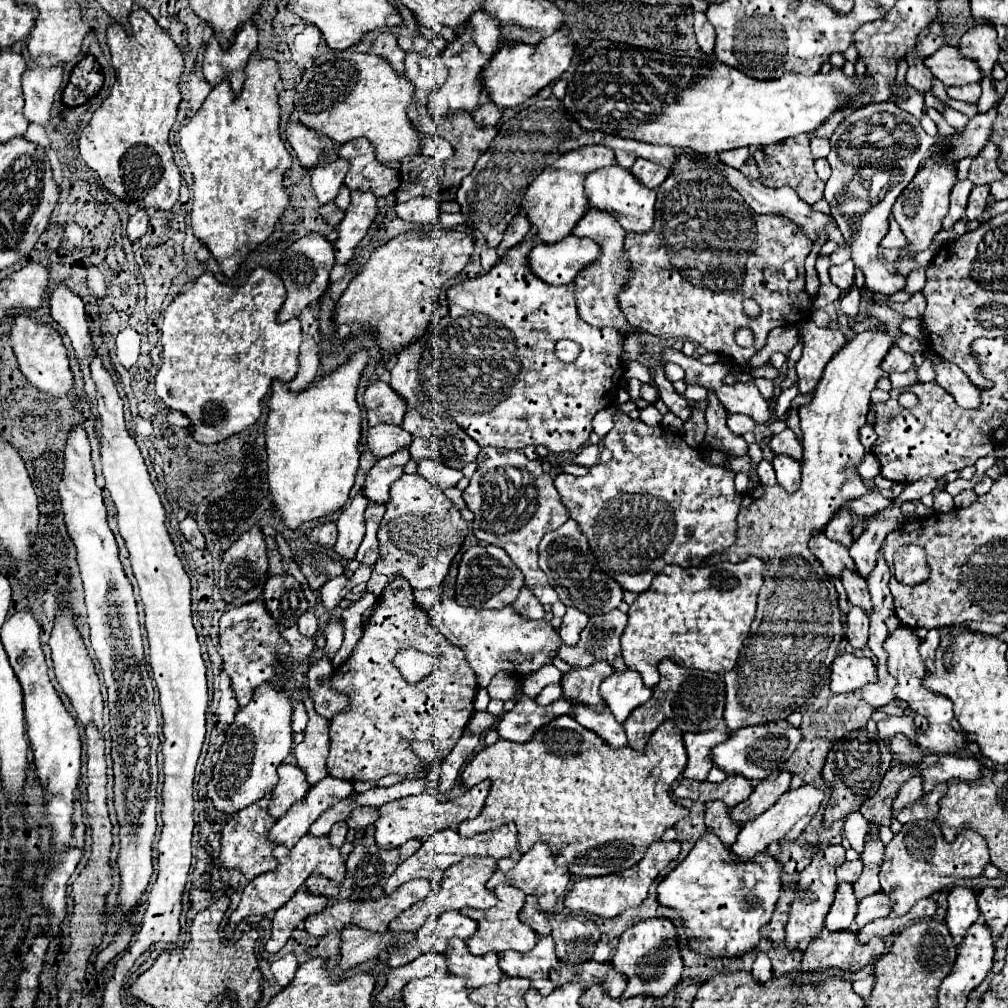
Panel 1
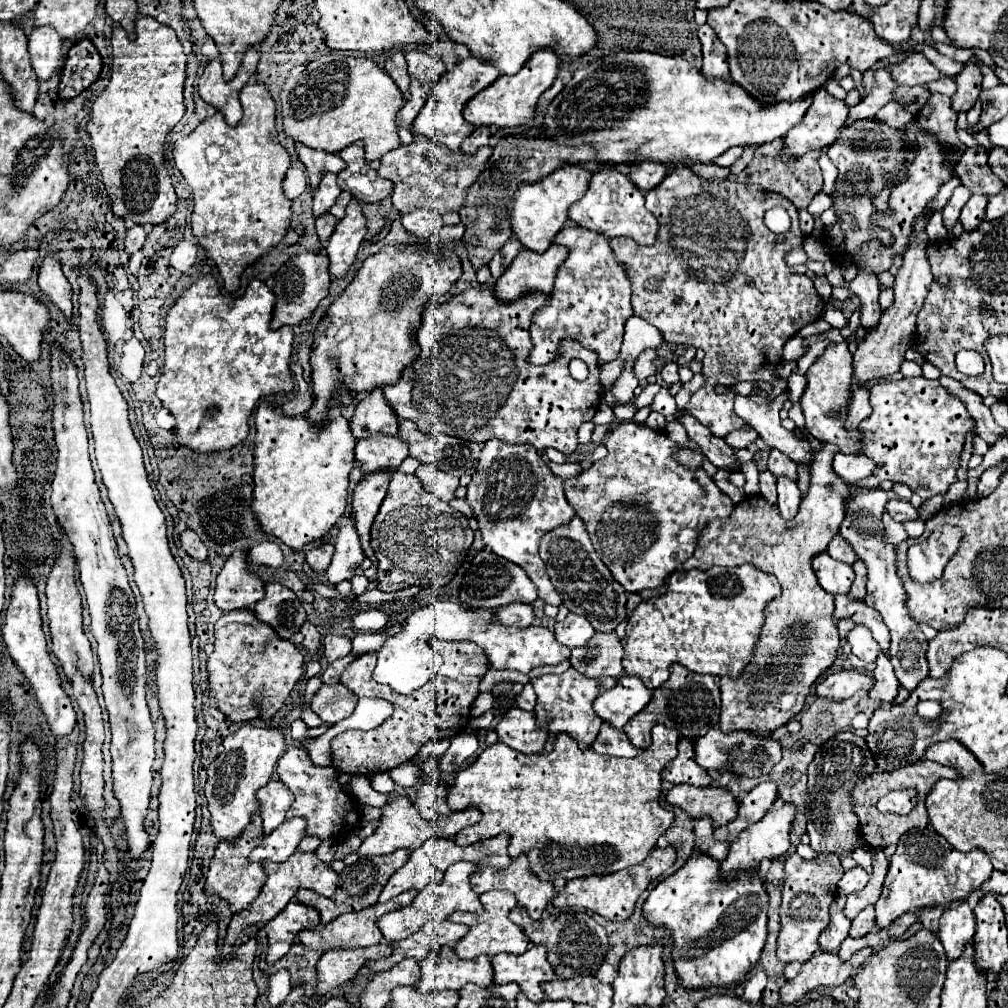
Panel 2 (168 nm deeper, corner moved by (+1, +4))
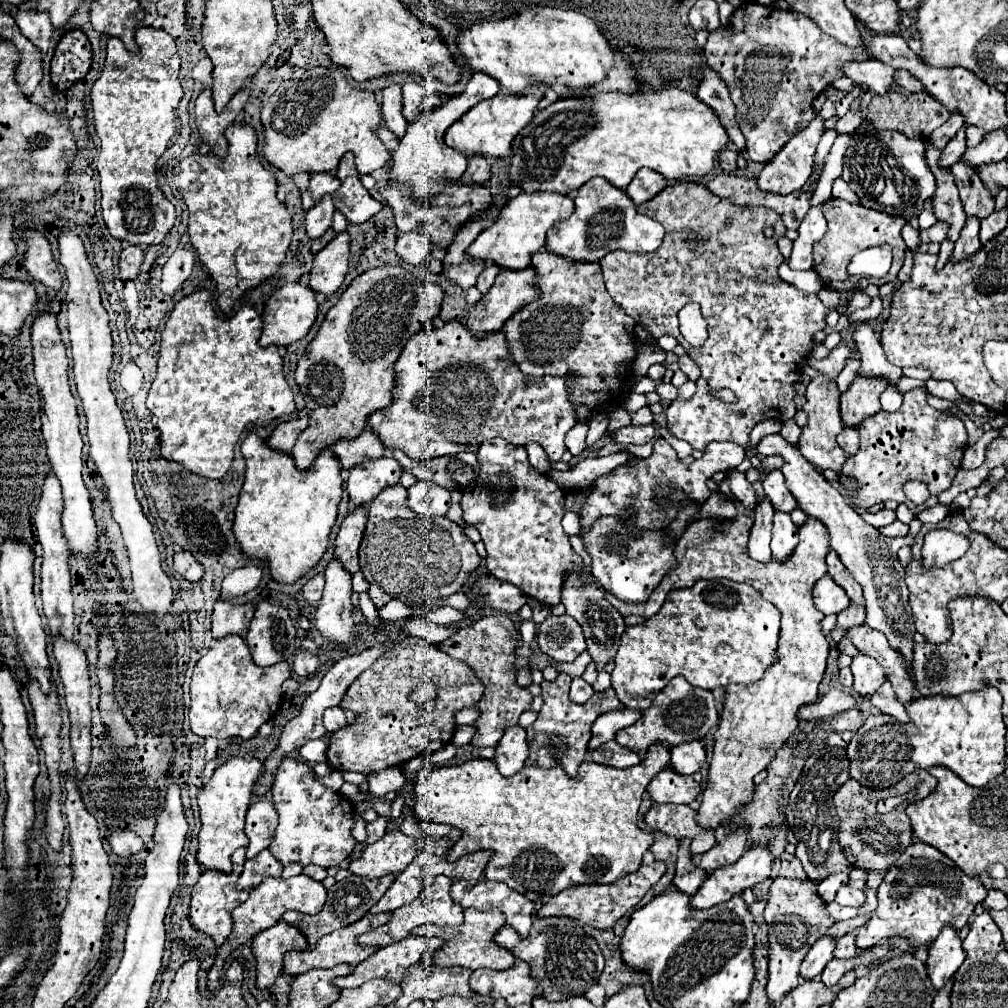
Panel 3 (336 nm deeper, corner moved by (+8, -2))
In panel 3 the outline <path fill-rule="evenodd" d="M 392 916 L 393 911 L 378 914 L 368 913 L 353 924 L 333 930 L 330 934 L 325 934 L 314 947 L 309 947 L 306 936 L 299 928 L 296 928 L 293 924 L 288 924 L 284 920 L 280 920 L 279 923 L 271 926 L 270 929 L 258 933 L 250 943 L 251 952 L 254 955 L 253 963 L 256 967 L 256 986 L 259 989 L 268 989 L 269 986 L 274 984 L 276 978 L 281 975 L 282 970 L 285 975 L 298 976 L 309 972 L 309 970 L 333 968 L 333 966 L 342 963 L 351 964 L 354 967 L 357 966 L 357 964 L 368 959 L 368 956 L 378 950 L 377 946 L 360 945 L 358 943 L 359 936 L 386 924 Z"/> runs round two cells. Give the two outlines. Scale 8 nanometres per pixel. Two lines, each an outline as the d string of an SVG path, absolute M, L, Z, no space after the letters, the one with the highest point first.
M393 911L378 914L368 913L353 924L349 924L338 930L333 930L330 934L325 934L314 947L309 947L302 951L289 951L283 958L283 972L285 975L298 976L309 972L309 970L333 968L333 966L342 963L351 964L351 966L354 967L357 966L357 964L368 959L368 956L371 956L378 950L377 946L360 945L360 943L358 943L359 936L386 924L390 921L392 916Z
M284 920L258 933L250 945L259 989L268 989L281 975L284 955L309 948L304 933Z

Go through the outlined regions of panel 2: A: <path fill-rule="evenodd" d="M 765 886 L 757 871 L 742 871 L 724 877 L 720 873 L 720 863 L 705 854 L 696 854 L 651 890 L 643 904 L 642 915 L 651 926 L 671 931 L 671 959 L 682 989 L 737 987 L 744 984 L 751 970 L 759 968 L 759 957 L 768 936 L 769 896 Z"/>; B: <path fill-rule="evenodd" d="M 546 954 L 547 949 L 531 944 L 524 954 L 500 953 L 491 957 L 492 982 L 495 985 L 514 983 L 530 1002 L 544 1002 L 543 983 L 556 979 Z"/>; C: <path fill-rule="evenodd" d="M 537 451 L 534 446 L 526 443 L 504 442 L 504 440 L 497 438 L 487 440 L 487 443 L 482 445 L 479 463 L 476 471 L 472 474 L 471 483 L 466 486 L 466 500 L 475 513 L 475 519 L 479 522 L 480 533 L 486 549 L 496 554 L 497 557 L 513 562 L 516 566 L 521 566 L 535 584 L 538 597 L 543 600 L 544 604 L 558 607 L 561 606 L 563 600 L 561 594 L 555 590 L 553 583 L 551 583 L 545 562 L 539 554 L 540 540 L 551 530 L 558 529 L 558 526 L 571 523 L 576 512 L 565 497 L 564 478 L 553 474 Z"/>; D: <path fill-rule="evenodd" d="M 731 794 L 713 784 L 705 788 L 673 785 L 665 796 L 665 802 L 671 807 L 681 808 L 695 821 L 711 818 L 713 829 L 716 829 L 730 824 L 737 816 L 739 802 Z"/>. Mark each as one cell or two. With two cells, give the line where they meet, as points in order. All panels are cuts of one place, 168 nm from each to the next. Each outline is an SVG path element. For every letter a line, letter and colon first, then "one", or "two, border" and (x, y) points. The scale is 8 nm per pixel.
A: one
B: one
C: one
D: one

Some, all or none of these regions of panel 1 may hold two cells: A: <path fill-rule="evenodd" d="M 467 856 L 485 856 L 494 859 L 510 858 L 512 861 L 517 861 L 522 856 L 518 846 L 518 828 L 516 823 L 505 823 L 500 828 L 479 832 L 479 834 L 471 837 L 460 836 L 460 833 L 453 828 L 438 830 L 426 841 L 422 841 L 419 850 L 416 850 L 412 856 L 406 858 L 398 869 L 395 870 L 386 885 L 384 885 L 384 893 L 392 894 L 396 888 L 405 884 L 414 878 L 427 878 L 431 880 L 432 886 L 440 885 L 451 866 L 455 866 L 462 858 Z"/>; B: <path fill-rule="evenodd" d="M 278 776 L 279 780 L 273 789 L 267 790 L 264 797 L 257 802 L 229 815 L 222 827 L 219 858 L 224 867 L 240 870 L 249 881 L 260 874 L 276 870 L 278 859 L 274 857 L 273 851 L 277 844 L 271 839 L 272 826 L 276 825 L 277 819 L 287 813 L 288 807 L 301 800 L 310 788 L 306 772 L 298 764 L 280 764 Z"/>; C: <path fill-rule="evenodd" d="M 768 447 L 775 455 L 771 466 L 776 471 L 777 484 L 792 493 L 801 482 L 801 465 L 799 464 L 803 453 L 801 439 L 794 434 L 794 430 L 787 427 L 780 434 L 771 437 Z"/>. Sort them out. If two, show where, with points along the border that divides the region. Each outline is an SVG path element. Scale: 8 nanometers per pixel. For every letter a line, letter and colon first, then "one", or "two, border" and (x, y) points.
A: one
B: two, border (273, 789), (270, 794), (267, 811), (277, 818)
C: two, border (774, 454), (786, 453), (798, 461)

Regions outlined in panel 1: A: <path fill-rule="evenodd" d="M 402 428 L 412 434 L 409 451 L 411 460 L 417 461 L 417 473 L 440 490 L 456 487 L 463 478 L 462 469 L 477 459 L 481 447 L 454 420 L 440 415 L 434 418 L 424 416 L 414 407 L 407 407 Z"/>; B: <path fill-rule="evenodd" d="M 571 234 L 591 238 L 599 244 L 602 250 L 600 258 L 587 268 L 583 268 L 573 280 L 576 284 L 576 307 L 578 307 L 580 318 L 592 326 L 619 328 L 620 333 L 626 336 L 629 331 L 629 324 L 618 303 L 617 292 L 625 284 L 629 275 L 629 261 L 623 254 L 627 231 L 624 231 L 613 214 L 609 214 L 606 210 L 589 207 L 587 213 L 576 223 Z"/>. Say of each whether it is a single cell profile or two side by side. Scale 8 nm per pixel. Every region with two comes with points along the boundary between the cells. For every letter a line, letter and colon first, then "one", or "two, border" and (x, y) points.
A: two, border (417, 461), (419, 459), (431, 458), (450, 467), (461, 469)
B: one

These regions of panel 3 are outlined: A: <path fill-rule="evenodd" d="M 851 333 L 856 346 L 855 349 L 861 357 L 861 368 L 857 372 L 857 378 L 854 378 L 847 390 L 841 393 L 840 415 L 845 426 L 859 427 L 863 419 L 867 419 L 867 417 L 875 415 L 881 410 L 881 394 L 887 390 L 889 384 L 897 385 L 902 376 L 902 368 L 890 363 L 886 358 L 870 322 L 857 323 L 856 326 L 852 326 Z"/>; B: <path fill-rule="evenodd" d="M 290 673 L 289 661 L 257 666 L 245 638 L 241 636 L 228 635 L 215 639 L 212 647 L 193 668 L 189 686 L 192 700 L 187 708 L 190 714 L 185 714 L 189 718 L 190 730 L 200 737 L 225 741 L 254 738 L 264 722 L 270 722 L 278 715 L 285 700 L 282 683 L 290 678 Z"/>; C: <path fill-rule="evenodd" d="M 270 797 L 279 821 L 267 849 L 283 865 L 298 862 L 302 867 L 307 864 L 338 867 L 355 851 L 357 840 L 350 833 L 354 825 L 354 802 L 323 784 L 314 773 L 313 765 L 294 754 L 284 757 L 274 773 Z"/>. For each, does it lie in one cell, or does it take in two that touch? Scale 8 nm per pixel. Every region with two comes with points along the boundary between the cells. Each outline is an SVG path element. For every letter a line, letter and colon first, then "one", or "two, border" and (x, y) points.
A: two, border (857, 375), (884, 378), (889, 383)
B: one
C: one

